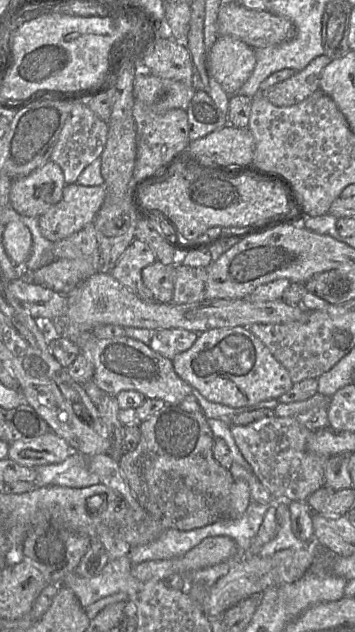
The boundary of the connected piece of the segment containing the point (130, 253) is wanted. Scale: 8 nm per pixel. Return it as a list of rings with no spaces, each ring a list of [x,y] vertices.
[[[134,239],[109,274],[141,300],[158,302],[142,280],[141,272],[157,261],[154,251],[144,242]]]

